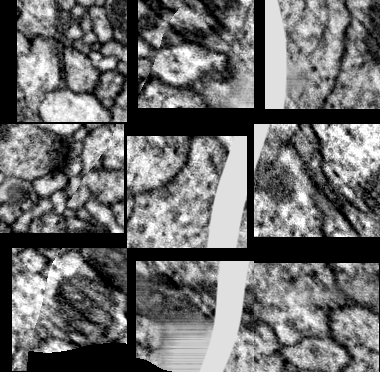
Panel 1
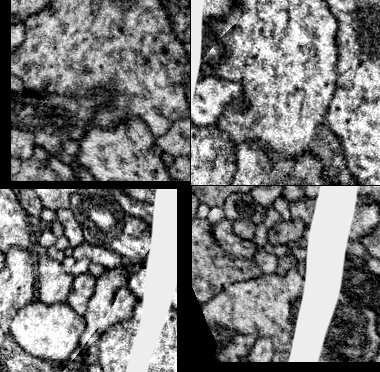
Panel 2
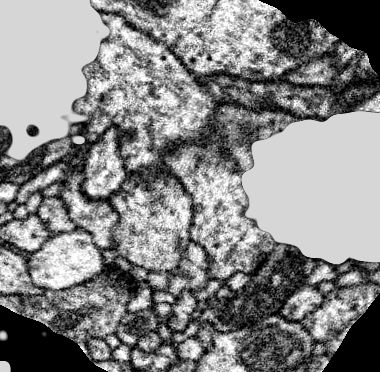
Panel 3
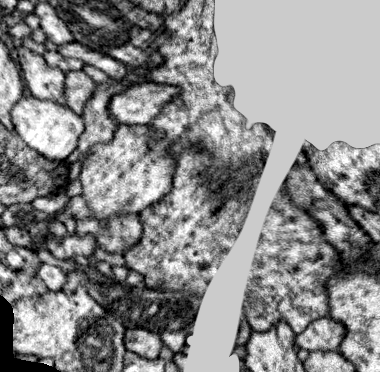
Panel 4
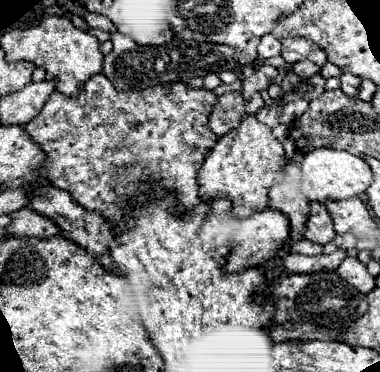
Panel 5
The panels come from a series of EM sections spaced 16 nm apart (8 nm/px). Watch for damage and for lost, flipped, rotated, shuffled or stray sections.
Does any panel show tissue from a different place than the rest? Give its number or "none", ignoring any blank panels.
none

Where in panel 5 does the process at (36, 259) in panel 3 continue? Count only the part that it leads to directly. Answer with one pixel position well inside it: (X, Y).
(327, 173)

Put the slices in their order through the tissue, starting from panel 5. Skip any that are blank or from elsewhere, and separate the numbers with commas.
5, 4, 3, 2, 1

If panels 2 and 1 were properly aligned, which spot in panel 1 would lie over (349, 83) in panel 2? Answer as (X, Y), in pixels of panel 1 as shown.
(348, 82)

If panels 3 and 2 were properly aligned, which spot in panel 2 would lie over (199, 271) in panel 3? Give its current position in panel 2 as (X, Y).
(359, 230)

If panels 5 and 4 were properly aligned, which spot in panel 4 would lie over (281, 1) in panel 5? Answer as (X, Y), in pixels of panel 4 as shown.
(31, 316)

